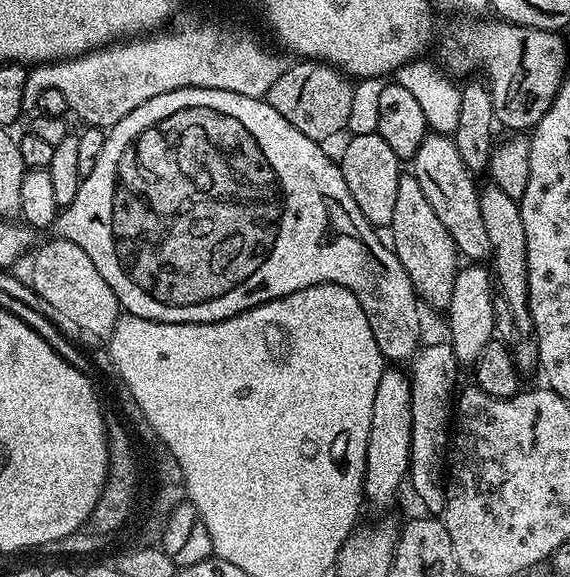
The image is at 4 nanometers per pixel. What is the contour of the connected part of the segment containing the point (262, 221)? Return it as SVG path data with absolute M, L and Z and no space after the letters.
M184 88L183 90L171 90L171 94L159 94L159 98L151 98L151 102L143 102L143 106L138 106L135 110L131 110L131 114L127 114L127 118L123 118L115 125L114 128L108 129L105 137L105 145L103 146L103 154L99 154L99 158L95 162L95 170L91 170L91 174L87 174L82 179L79 186L79 194L75 194L75 198L69 204L68 208L64 209L58 215L55 225L60 239L70 240L75 242L75 246L79 246L87 253L87 258L91 258L91 262L95 262L95 270L99 270L99 274L103 278L103 282L107 282L107 286L111 286L111 290L115 294L118 305L128 315L138 316L139 318L147 318L154 320L157 324L214 324L220 320L226 320L232 316L237 316L241 312L247 311L248 308L258 308L261 304L266 304L272 300L278 300L284 296L295 294L299 290L307 290L311 286L319 286L320 284L338 284L344 288L349 288L351 294L355 294L355 298L359 298L359 306L363 306L363 310L367 314L369 324L373 328L375 334L375 342L379 346L381 355L389 362L401 362L397 360L405 360L408 356L413 356L413 361L407 367L407 375L409 377L409 385L411 386L411 454L409 455L409 474L407 477L408 487L413 487L415 495L421 499L421 504L426 513L441 514L445 511L445 485L447 480L447 457L451 452L451 417L455 412L455 389L457 384L457 371L459 365L452 346L448 342L441 344L429 344L426 348L421 348L417 352L417 343L421 340L421 312L417 309L419 305L419 297L417 291L413 289L411 278L407 274L407 270L403 270L403 262L399 262L399 258L393 252L392 247L388 243L385 244L380 240L378 229L367 222L367 218L363 218L363 210L359 210L359 206L355 206L355 198L351 198L351 190L347 190L347 182L343 182L343 174L341 173L341 165L336 159L333 160L324 152L322 145L318 141L307 138L307 134L299 134L299 130L295 130L295 126L291 126L291 122L287 122L287 118L283 118L283 114L279 114L279 110L275 110L264 98L255 96L244 96L243 94L231 94L227 90L211 90L210 88Z

